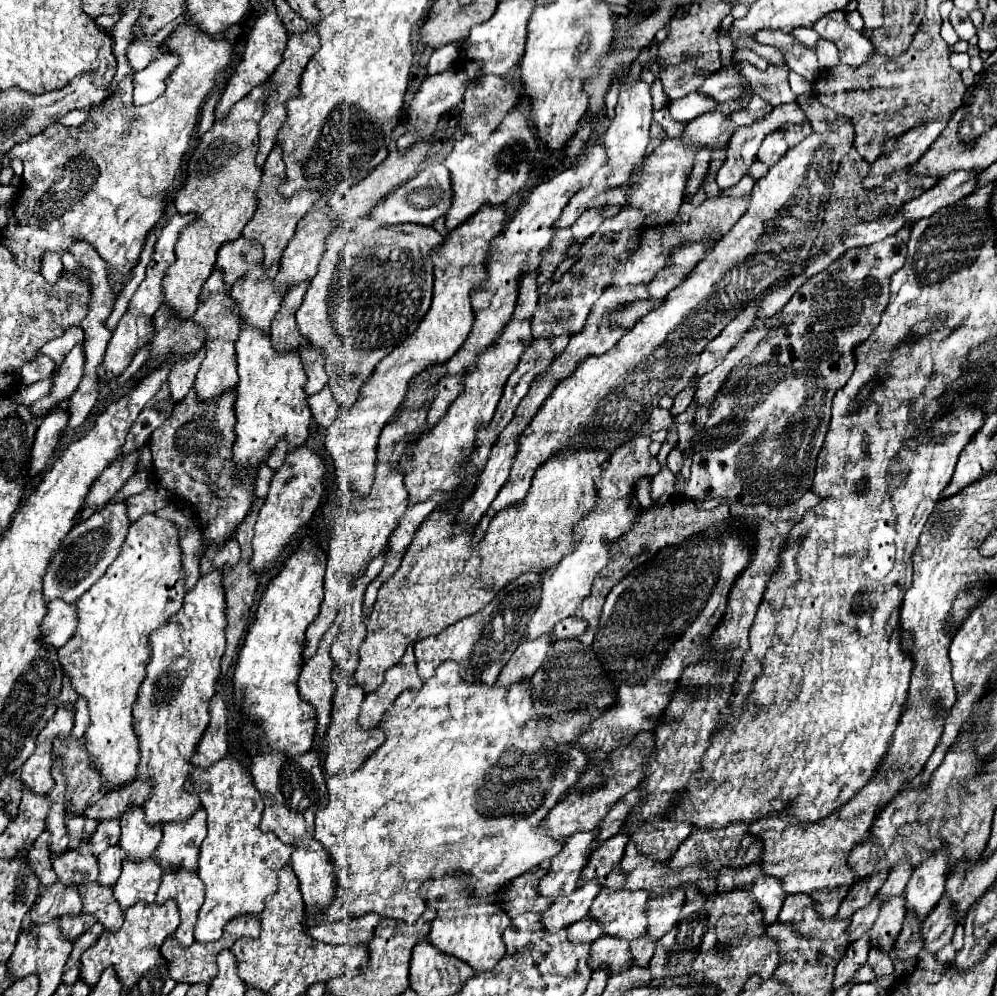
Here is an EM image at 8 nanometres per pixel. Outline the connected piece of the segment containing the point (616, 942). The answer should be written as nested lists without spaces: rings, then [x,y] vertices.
[[[604,934],[592,942],[590,950],[590,966],[596,968],[600,964],[608,964],[612,972],[624,970],[632,964],[632,952],[630,944],[622,938],[612,938],[610,934]]]

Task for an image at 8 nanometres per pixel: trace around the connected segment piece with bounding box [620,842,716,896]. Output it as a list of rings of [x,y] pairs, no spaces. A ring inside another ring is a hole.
[[[634,842],[626,844],[624,858],[620,862],[622,870],[628,874],[624,888],[638,890],[646,888],[652,896],[660,896],[664,892],[674,890],[680,884],[694,884],[704,894],[712,894],[716,890],[716,874],[708,874],[702,870],[704,866],[684,866],[684,870],[668,870],[668,862],[656,862],[648,858]]]

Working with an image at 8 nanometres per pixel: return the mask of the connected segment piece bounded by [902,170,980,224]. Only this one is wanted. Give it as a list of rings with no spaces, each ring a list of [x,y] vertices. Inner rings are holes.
[[[956,170],[956,172],[948,174],[948,178],[938,180],[922,196],[918,196],[902,206],[902,212],[908,218],[908,224],[914,224],[920,218],[932,216],[942,206],[956,204],[960,198],[974,192],[974,188],[978,186],[978,178],[980,178],[980,172],[966,174],[964,170]]]

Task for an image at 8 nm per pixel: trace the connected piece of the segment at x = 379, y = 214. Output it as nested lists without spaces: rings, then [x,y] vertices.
[[[434,164],[418,172],[416,178],[398,186],[392,194],[388,194],[378,206],[374,206],[374,210],[370,212],[370,218],[376,218],[384,226],[394,226],[404,222],[432,226],[434,220],[438,220],[440,216],[446,216],[450,206],[452,206],[452,180],[450,180],[448,168],[444,164]]]

